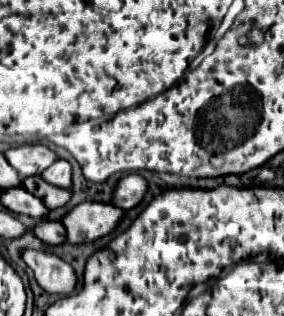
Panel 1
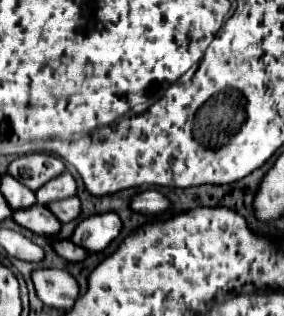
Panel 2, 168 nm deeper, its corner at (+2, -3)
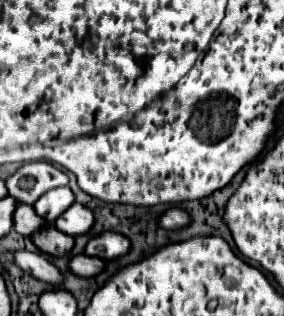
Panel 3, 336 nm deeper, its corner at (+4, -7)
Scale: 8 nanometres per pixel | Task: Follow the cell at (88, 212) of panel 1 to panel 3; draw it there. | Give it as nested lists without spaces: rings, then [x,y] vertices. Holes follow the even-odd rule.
[[[104,231],[88,241],[84,253],[100,259],[114,259],[128,253],[128,249],[130,249],[130,241],[124,235],[114,231]]]

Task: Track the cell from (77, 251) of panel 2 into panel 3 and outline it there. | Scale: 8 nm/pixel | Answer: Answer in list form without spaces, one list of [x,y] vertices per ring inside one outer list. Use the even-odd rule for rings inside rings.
[[[76,255],[70,259],[70,271],[80,275],[80,277],[92,277],[98,275],[104,269],[104,261],[98,257],[90,257],[90,255]]]

